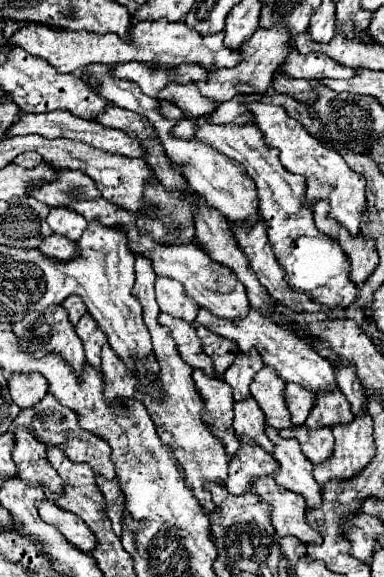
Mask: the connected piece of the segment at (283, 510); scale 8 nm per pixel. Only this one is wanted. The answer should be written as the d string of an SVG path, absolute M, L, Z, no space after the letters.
M271 477L255 481L255 493L271 505L271 521L279 537L295 535L303 543L321 545L321 535L305 519L305 499L293 491L281 489Z

